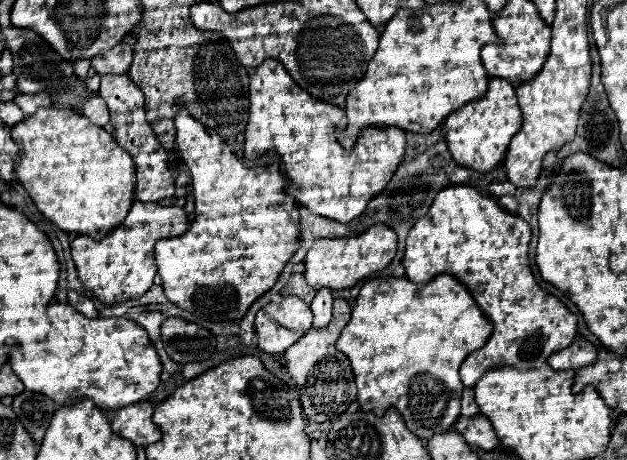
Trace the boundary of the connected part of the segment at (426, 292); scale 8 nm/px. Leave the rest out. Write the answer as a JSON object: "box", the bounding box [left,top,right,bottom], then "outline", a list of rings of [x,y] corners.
{"box":[337,274,491,440],"outline":[[[439,274],[427,284],[419,286],[407,278],[385,276],[365,282],[359,290],[351,310],[351,320],[337,340],[337,350],[341,350],[351,362],[357,384],[357,402],[361,404],[361,410],[373,410],[377,416],[381,416],[387,406],[395,406],[407,428],[415,436],[427,440],[435,432],[443,432],[453,426],[459,418],[459,402],[463,390],[459,378],[461,360],[467,358],[473,350],[481,348],[491,336],[491,330],[491,322],[487,316],[483,316],[473,296],[451,274]]]}

